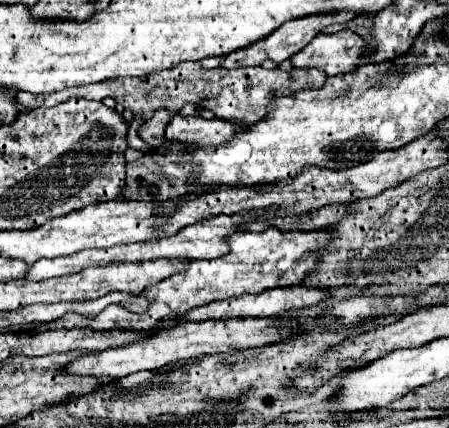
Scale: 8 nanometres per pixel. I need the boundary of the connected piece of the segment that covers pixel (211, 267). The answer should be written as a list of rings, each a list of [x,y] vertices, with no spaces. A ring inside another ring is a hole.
[[[270,227],[262,233],[250,233],[250,231],[236,231],[230,237],[226,237],[226,243],[230,247],[228,255],[222,255],[218,259],[190,259],[186,265],[188,269],[176,275],[170,275],[159,283],[148,287],[144,292],[147,298],[153,298],[150,307],[144,313],[132,313],[120,303],[108,305],[102,313],[96,317],[82,317],[82,315],[68,315],[54,323],[40,323],[32,331],[44,331],[44,329],[70,329],[86,325],[92,331],[106,331],[106,329],[124,329],[124,331],[144,331],[152,329],[152,325],[164,323],[168,319],[180,317],[188,313],[194,307],[202,307],[214,301],[226,301],[236,299],[244,293],[262,293],[266,289],[274,287],[290,287],[302,281],[308,271],[314,269],[316,261],[316,249],[324,245],[330,239],[326,231],[290,231],[284,233],[276,227]]]

